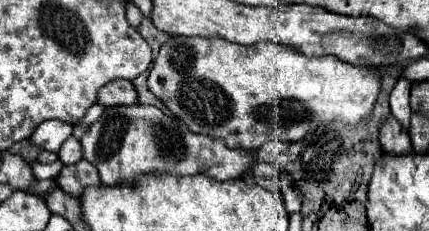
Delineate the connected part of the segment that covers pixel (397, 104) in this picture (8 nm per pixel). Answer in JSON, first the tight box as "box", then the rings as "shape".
{"box":[390,79,412,121],"shape":[[[398,79],[390,93],[390,111],[398,121],[410,121],[412,111],[410,111],[410,83],[406,79]]]}

